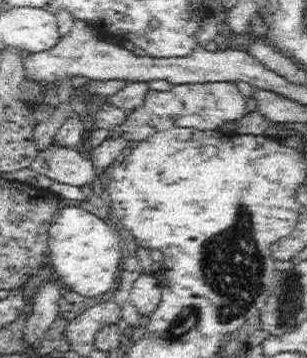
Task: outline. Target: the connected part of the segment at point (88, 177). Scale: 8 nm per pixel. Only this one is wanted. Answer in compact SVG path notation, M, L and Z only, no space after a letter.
M51 143L45 151L38 151L30 169L46 175L54 181L72 186L95 183L96 167L90 159L84 159L75 148Z

